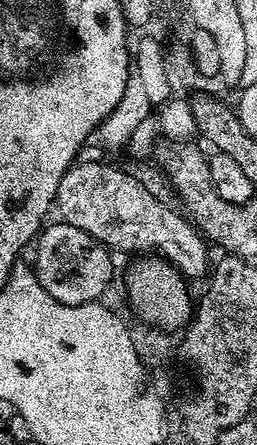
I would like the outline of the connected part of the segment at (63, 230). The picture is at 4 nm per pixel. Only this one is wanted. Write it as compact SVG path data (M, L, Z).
M60 220L54 222L54 226L46 225L40 231L35 242L35 269L39 284L43 284L43 288L51 292L51 296L55 296L55 300L59 300L64 306L98 301L113 278L114 255L101 243L87 236L87 232Z

